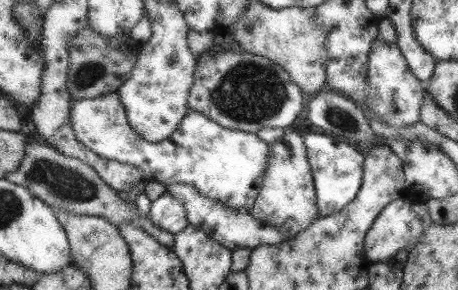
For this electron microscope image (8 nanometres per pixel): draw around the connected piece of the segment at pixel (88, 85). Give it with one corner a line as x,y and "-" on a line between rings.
87,26
77,33
69,42
69,70
67,73
68,91
72,98
79,100
97,98
105,93
116,92
129,71
136,63
141,45
133,40
129,34
103,36

